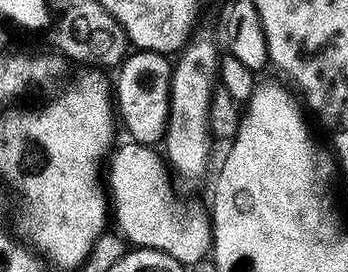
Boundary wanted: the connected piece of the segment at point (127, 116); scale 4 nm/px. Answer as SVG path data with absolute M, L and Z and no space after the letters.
M133 50L125 55L123 63L118 68L120 76L114 79L114 107L118 112L119 122L128 130L127 138L134 143L156 145L164 138L164 131L168 128L168 114L170 113L170 81L174 63L167 54L145 50Z

